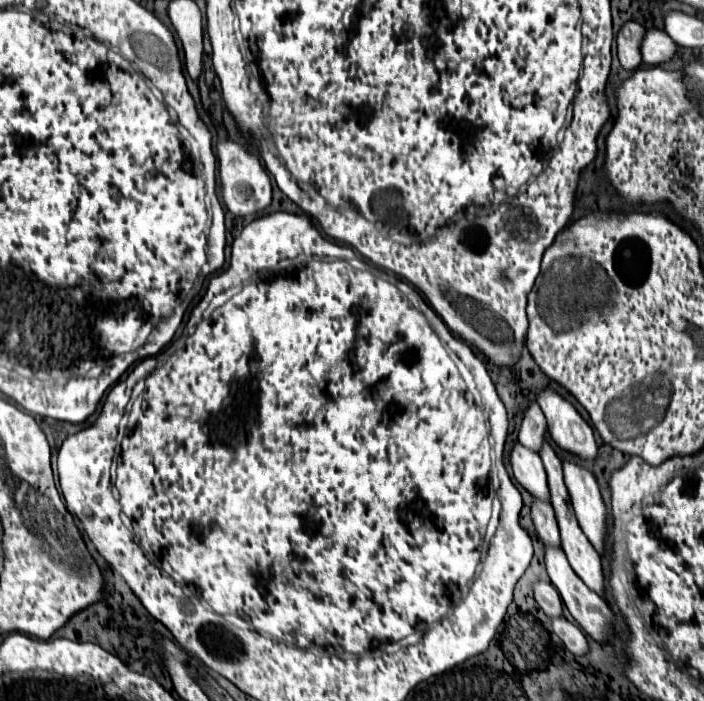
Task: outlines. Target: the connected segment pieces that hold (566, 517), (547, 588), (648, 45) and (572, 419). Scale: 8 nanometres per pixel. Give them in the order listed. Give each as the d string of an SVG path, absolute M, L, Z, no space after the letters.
M545 440L541 450L539 450L539 456L543 460L543 466L545 466L545 472L547 472L547 478L549 478L549 490L551 490L551 504L555 508L555 516L557 516L557 524L559 524L559 530L561 530L561 548L571 564L571 568L575 570L577 576L581 576L581 580L591 588L595 590L599 596L603 596L603 572L601 572L601 558L597 554L597 550L593 548L593 544L587 540L587 536L583 534L583 530L579 528L577 520L575 520L575 512L571 508L571 502L569 502L569 496L567 496L567 488L563 484L563 472L561 472L561 460L559 456L555 454L555 450L551 448L551 444Z
M537 580L537 582L533 584L533 594L535 594L537 604L541 606L541 610L543 610L547 616L561 616L563 602L561 602L561 596L559 596L559 592L555 590L555 586L553 586L551 582Z
M657 28L645 30L645 36L641 40L641 58L645 64L649 66L657 66L657 64L665 64L667 60L673 58L677 46L675 42Z
M543 388L537 394L537 404L547 418L549 434L559 448L587 460L593 460L597 456L593 428L581 418L569 400L565 400L553 388Z

